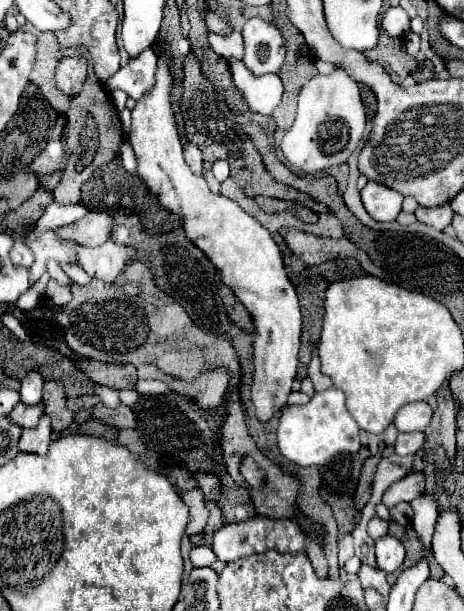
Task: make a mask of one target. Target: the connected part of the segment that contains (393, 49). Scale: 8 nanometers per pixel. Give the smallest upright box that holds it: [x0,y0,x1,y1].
[365,33,417,83]

